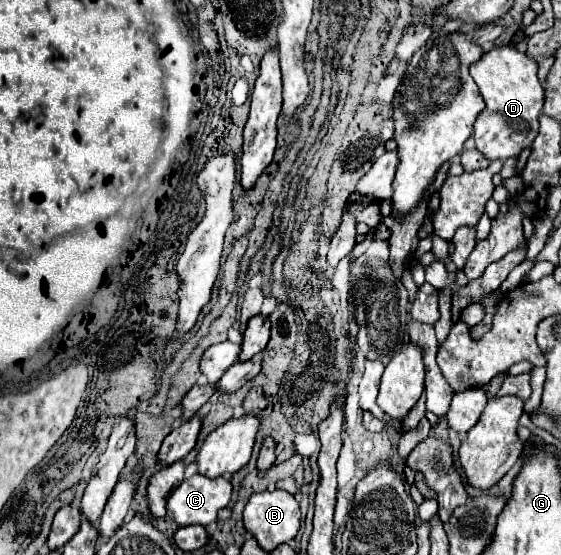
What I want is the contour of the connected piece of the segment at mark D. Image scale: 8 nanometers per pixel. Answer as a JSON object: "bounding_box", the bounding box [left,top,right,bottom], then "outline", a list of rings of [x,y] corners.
{"bounding_box":[470,44,544,160],"outline":[[[512,44],[496,46],[490,52],[484,52],[482,58],[470,66],[470,74],[486,102],[486,110],[482,110],[474,122],[474,138],[476,148],[488,160],[518,156],[524,148],[532,146],[538,136],[538,116],[544,106],[544,88],[536,72],[536,62]]]}

